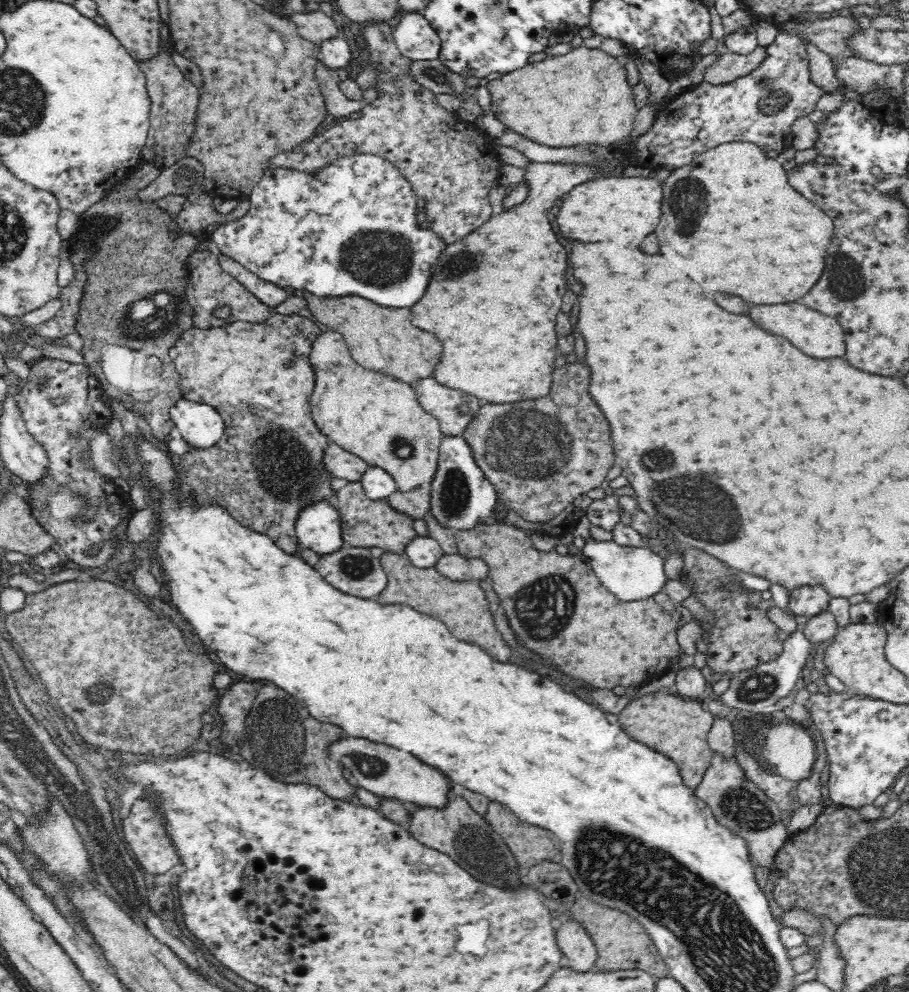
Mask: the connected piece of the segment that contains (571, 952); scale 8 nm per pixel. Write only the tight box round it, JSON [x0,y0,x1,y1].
[558,918,597,972]

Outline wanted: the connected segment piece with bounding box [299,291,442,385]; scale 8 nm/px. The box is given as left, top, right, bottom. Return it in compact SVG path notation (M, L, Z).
M308 291L299 293L318 322L338 331L346 341L351 357L364 368L376 370L412 385L420 378L430 378L442 356L442 344L434 334L414 328L408 308L381 307L360 296L319 297Z

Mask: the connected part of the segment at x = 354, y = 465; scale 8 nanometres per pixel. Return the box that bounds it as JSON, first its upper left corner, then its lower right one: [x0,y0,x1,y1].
[324,442,369,482]

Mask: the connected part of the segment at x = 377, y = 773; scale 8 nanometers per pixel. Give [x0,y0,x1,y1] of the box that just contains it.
[327,736,452,809]

